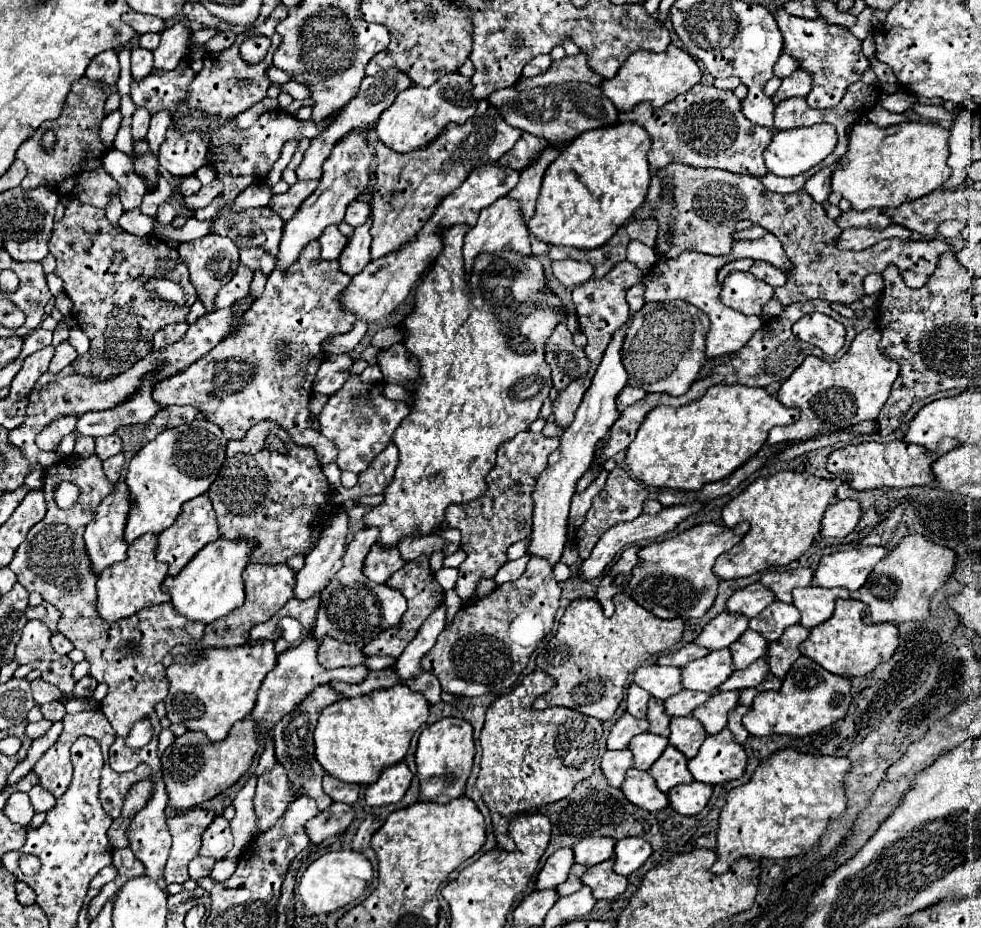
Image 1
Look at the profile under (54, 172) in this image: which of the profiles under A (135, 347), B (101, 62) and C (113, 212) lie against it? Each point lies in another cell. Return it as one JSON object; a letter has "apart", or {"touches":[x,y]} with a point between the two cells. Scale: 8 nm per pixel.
{"A":{"touches":[88,203]},"B":{"touches":[96,80]},"C":{"touches":[110,200]}}

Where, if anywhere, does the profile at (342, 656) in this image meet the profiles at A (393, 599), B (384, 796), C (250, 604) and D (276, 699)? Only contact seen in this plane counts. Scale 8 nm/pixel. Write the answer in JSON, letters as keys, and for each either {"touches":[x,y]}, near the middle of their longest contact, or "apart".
{"A":{"touches":[340,641]},"B":"apart","C":"apart","D":{"touches":[332,668]}}

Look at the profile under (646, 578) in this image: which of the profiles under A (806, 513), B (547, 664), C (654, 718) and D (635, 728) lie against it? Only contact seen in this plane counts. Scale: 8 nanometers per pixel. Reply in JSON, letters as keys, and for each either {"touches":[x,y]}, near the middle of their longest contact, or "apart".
{"A":{"touches":[733,546]},"B":{"touches":[646,609]},"C":"apart","D":"apart"}

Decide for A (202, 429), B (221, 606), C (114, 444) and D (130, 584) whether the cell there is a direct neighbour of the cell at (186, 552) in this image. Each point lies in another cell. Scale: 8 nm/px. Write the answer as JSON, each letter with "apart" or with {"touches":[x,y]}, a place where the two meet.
{"A":{"touches":[181,510]},"B":{"touches":[192,557]},"C":"apart","D":{"touches":[158,559]}}

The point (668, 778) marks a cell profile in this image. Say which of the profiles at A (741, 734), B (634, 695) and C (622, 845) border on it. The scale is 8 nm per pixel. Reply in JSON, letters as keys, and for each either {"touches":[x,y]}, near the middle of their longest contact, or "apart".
{"A":"apart","B":"apart","C":"apart"}

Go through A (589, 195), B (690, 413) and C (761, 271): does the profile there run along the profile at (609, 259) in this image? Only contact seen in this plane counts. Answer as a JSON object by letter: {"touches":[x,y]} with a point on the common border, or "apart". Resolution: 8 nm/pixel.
{"A":{"touches":[591,248]},"B":"apart","C":"apart"}

